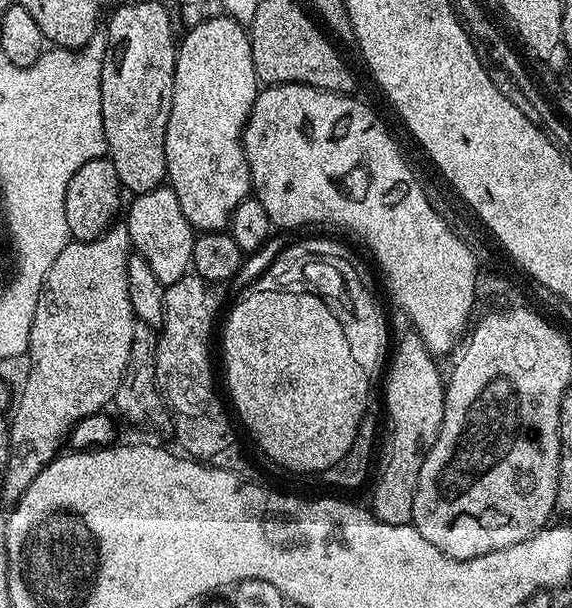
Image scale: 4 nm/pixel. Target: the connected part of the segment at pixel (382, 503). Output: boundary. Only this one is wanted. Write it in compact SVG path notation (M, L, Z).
M407 331L395 349L395 358L392 361L390 358L386 366L387 382L383 385L383 401L387 404L387 429L391 432L391 438L384 449L382 446L383 466L380 469L378 466L377 476L374 478L375 490L371 493L371 505L369 504L370 512L381 523L412 524L417 479L443 422L445 377L444 374L439 374L435 361L436 358L423 346L419 334Z

